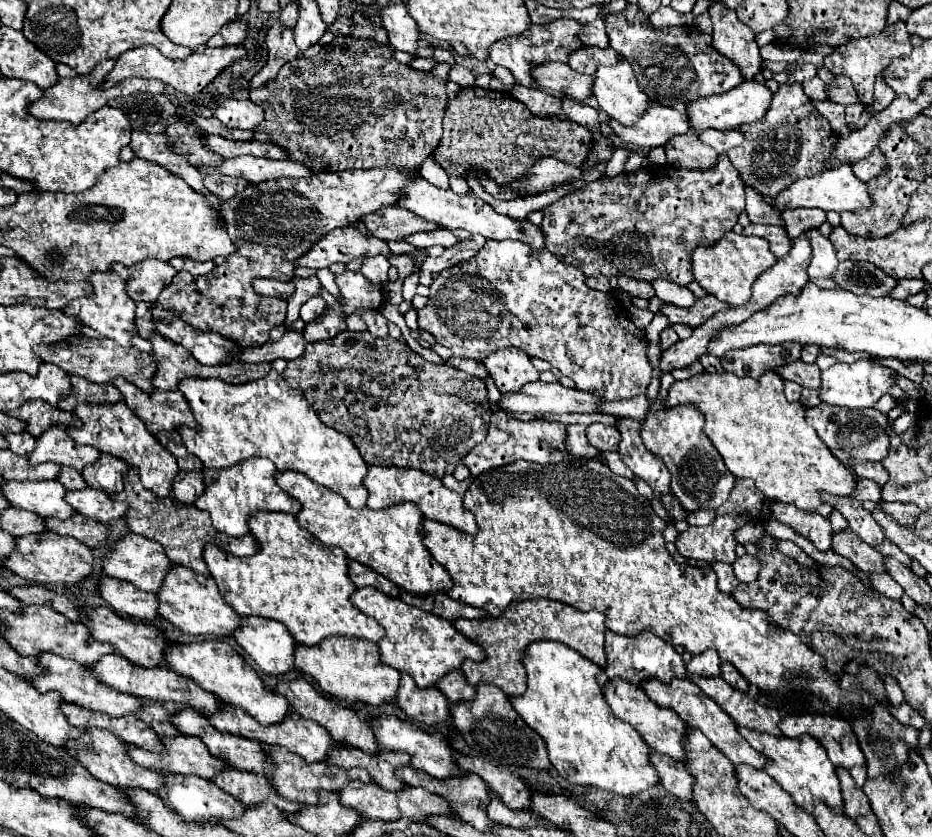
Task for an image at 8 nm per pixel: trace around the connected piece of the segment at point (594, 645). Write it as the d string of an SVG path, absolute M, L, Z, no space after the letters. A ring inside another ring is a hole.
M528 599L528 601L516 601L508 605L504 615L500 617L488 617L488 619L458 619L454 627L464 633L468 639L478 643L486 651L484 663L464 661L462 671L470 685L478 683L494 683L510 697L522 695L526 691L526 669L524 669L524 655L532 641L552 639L562 643L574 643L574 651L596 663L598 667L606 667L606 653L604 653L604 641L606 641L606 617L600 611L578 611L566 603L554 601L554 599Z

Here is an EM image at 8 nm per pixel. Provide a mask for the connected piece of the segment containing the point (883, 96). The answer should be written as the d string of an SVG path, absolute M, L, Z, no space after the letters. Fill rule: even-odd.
M880 71L880 75L876 77L876 85L874 85L874 105L870 105L872 111L882 111L884 107L888 107L892 103L892 99L896 97L894 89L890 89L884 81L884 71Z

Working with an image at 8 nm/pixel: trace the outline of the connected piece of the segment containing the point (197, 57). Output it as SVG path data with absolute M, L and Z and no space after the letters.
M142 45L138 49L130 49L126 53L122 53L122 57L118 57L116 67L112 69L110 75L106 75L106 85L116 85L126 77L142 77L142 79L160 79L164 83L168 83L170 87L174 87L176 91L184 93L184 95L196 95L200 93L206 85L210 85L226 67L230 67L236 61L248 59L248 51L244 47L220 47L220 49L210 49L210 47L202 47L196 53L192 53L186 59L168 59L162 53L158 53L158 49L150 47L150 45Z

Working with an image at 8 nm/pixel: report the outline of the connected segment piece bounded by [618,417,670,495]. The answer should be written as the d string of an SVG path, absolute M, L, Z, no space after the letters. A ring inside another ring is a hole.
M624 417L618 425L618 431L622 433L620 441L620 457L626 467L634 471L636 477L646 481L656 493L660 495L670 495L670 473L660 457L654 457L640 439L640 429L642 429L642 419L630 419Z

